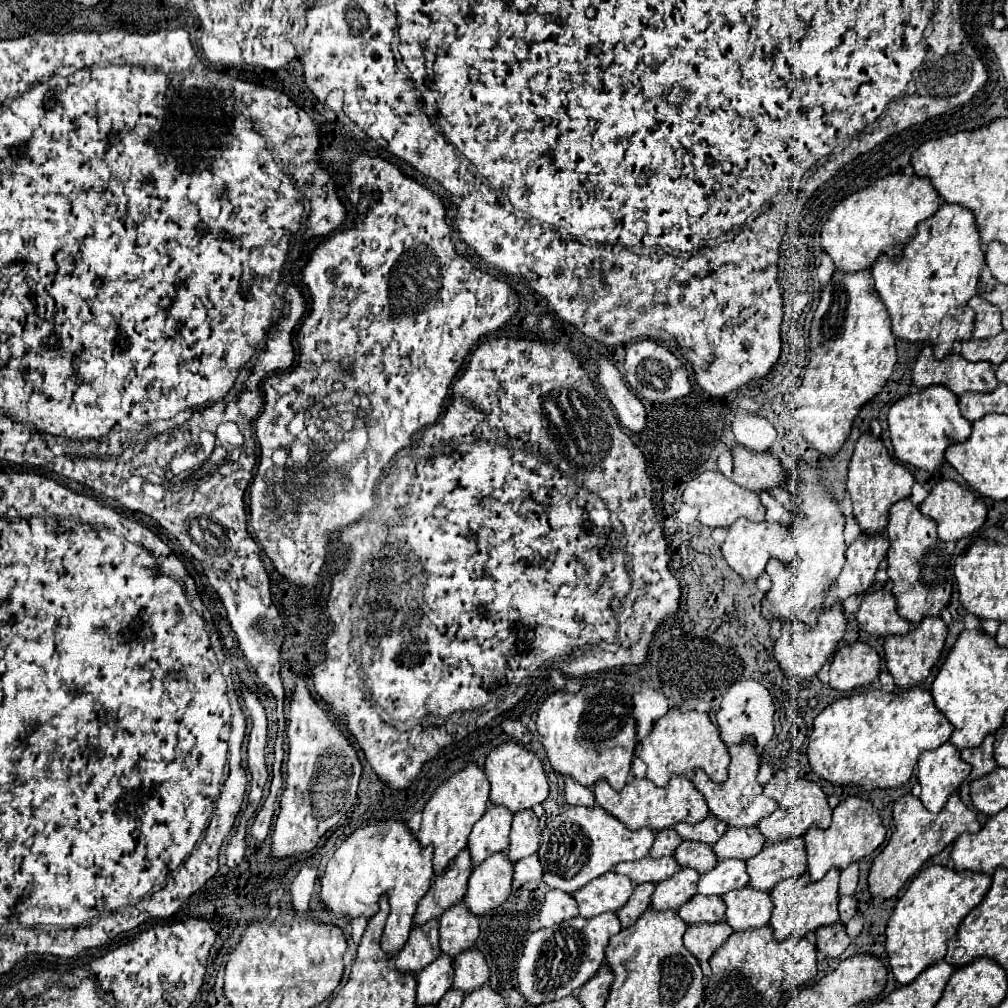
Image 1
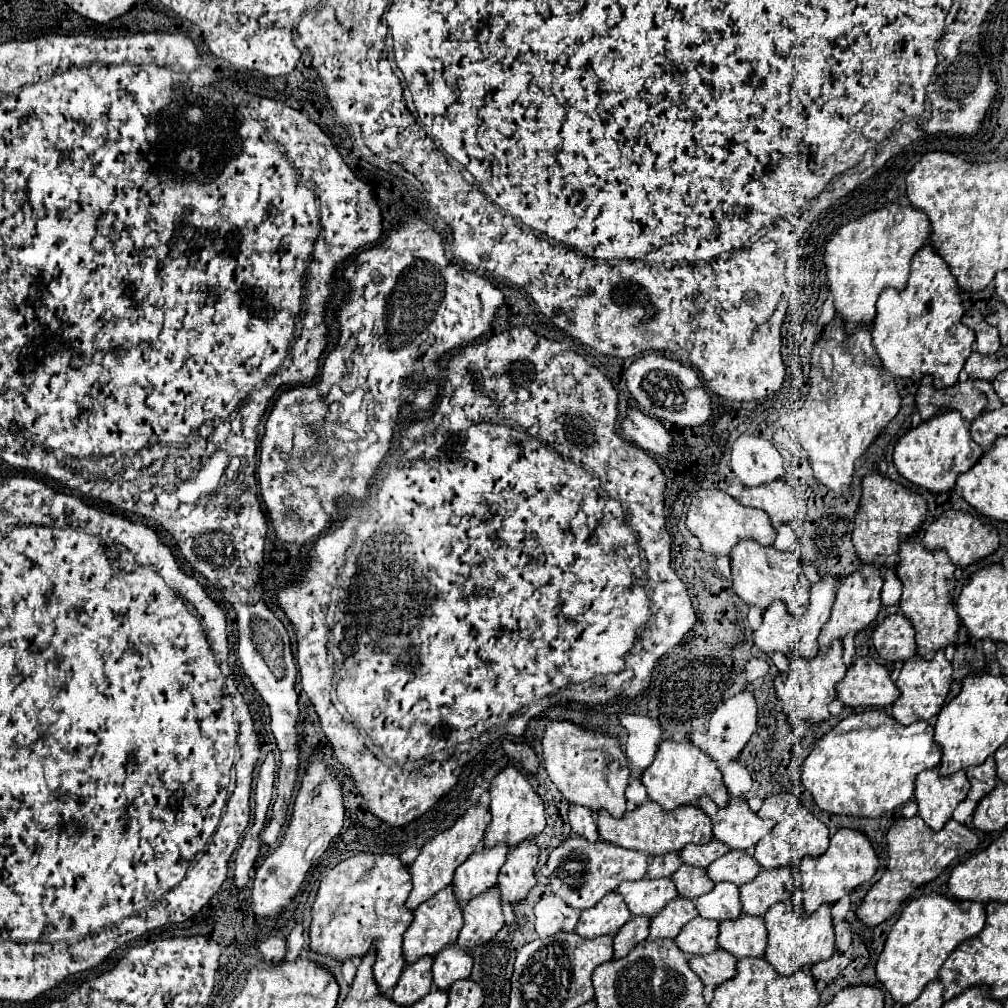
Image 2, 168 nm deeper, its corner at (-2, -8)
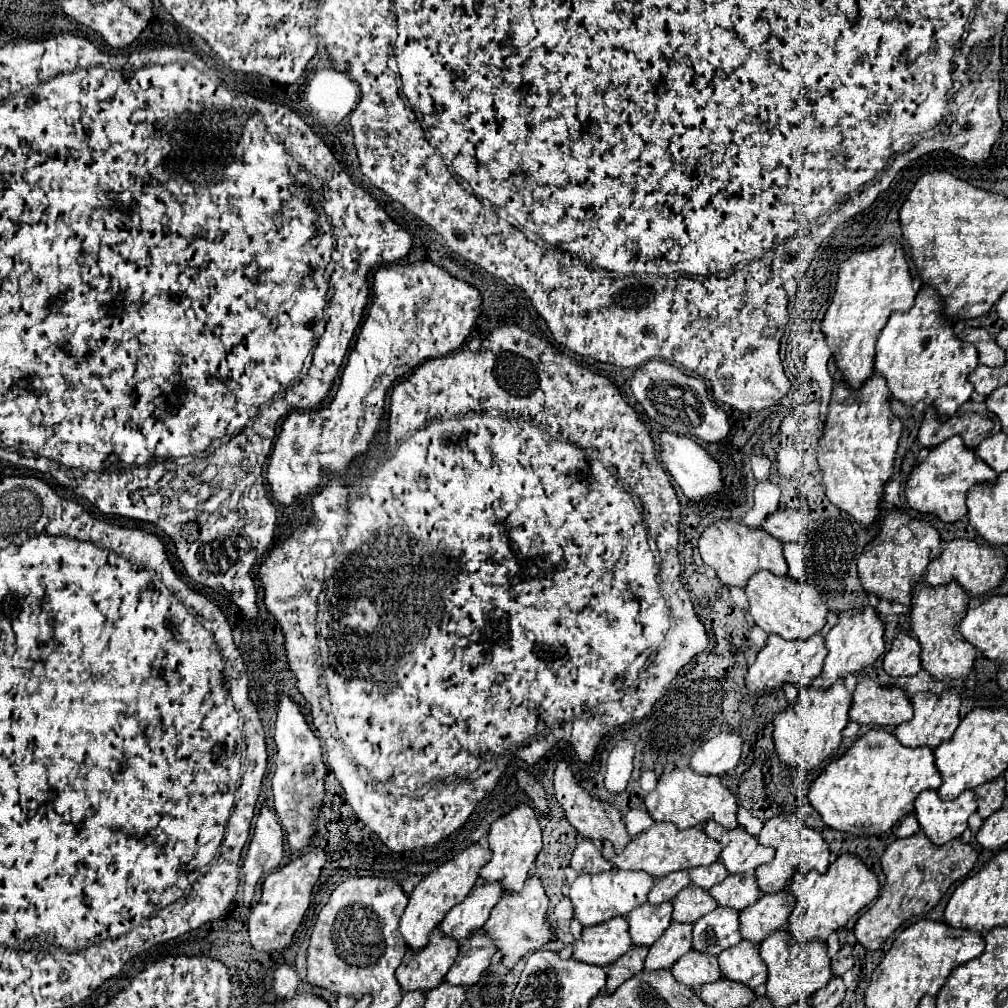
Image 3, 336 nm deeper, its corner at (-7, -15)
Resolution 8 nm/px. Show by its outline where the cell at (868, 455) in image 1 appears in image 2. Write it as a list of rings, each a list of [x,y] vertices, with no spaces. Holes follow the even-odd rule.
[[[870,471],[862,479],[860,507],[854,517],[852,543],[860,561],[878,563],[878,565],[896,565],[898,563],[898,543],[902,537],[914,535],[922,521],[926,519],[926,501],[922,495],[898,481],[892,481],[886,475]]]

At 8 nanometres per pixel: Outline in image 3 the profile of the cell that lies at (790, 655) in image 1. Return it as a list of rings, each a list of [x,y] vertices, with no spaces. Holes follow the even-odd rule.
[[[843,680],[829,688],[827,692],[819,690],[801,690],[801,696],[795,706],[789,706],[785,712],[777,714],[777,728],[773,730],[775,752],[779,760],[787,766],[793,766],[797,772],[807,774],[823,762],[835,758],[841,746],[841,732],[849,724],[851,694],[845,690]]]

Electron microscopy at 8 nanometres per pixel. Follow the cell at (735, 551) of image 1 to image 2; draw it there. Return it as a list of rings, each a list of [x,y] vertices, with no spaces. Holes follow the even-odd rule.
[[[742,539],[730,553],[732,559],[732,587],[734,593],[748,605],[758,605],[766,609],[770,601],[782,599],[788,603],[790,613],[796,617],[806,613],[808,605],[808,579],[802,573],[798,559],[790,551],[778,551],[774,547],[764,547],[758,541]]]

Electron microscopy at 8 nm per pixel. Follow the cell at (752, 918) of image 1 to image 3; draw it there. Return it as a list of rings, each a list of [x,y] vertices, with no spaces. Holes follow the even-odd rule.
[[[743,942],[727,952],[721,952],[719,968],[727,980],[741,982],[751,990],[765,984],[767,978],[767,966],[759,960],[759,948],[751,948],[751,944]]]

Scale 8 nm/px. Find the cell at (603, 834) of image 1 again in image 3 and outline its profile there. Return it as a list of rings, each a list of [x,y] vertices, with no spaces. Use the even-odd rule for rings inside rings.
[[[613,868],[611,872],[599,876],[577,876],[577,880],[569,884],[569,898],[575,908],[575,918],[583,926],[597,926],[615,916],[625,918],[631,910],[645,904],[653,884],[655,880],[651,880],[645,872],[619,872],[619,868]]]

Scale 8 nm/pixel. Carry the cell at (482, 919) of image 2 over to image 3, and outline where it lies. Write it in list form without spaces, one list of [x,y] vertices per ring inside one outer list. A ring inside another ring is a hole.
[[[483,930],[475,932],[475,936],[471,938],[473,940],[467,940],[467,944],[461,944],[455,962],[445,976],[451,986],[467,988],[477,984],[495,954],[495,948],[491,948],[491,940],[483,936]]]

